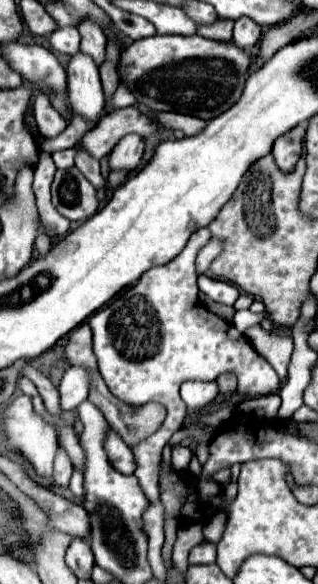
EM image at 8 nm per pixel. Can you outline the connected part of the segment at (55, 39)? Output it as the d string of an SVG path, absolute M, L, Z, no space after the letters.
M57 28L51 36L49 36L49 42L51 46L61 52L61 54L77 54L79 52L79 42L81 42L81 36L79 36L79 30L77 28Z

